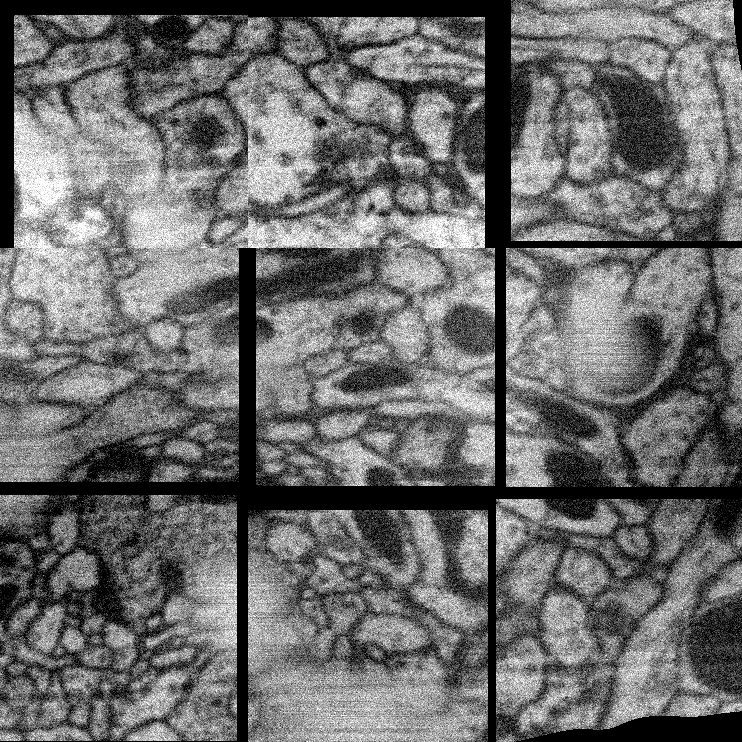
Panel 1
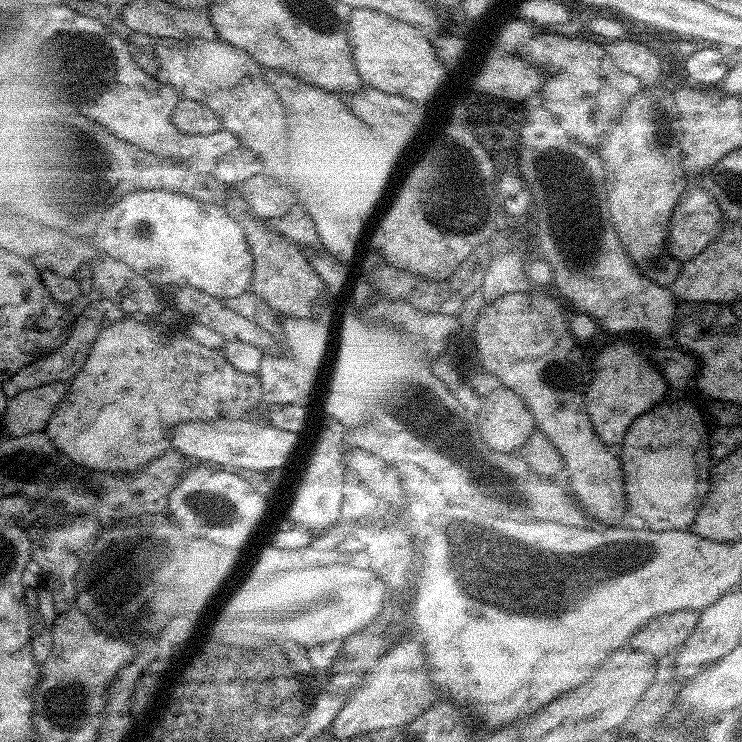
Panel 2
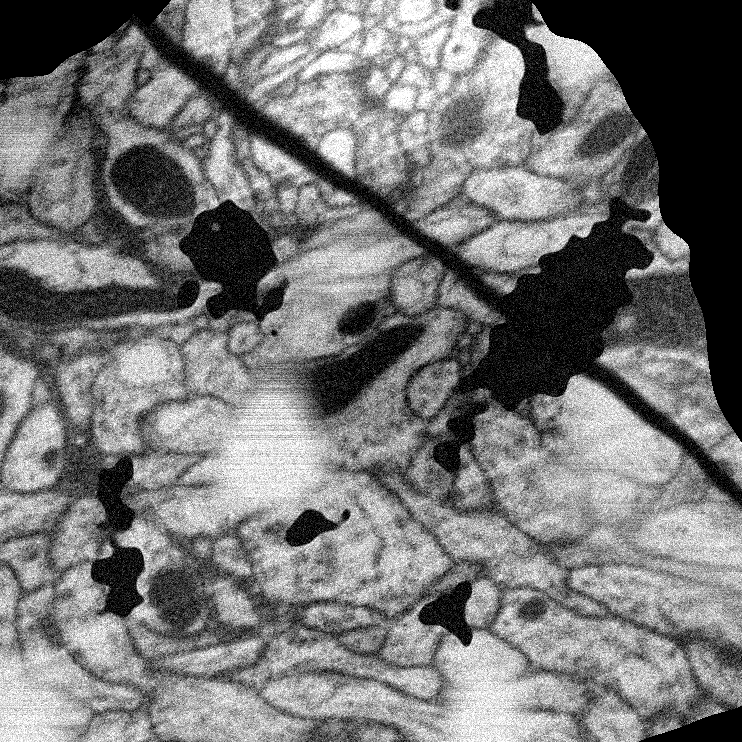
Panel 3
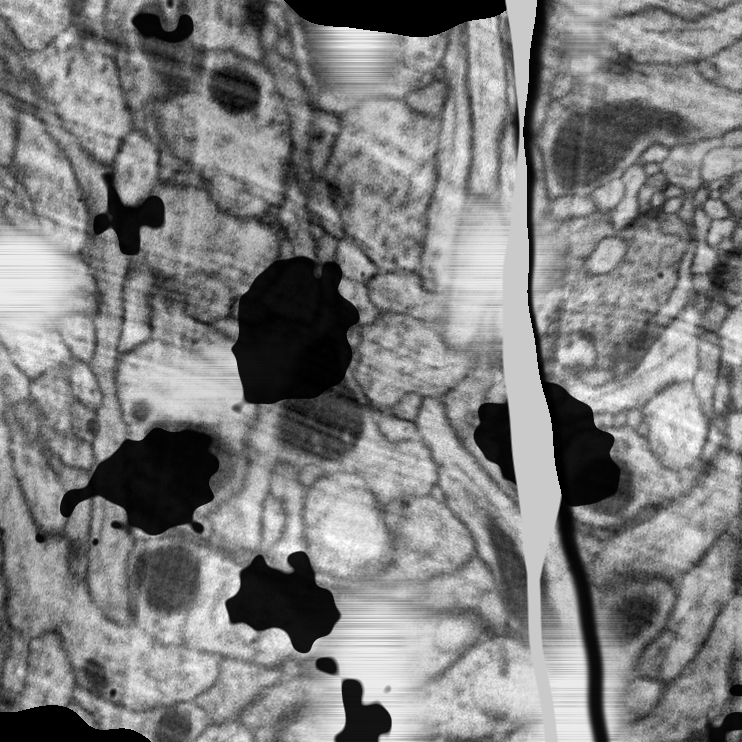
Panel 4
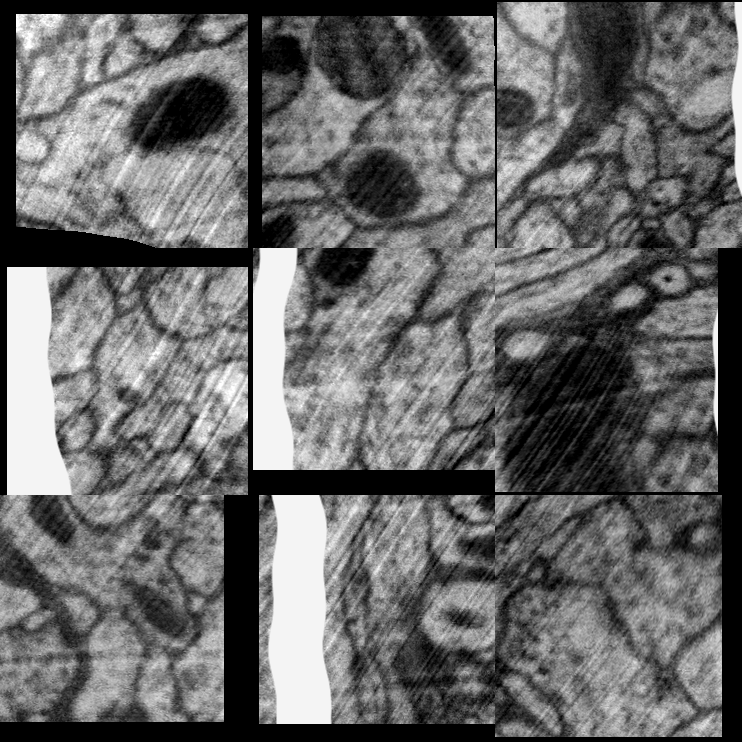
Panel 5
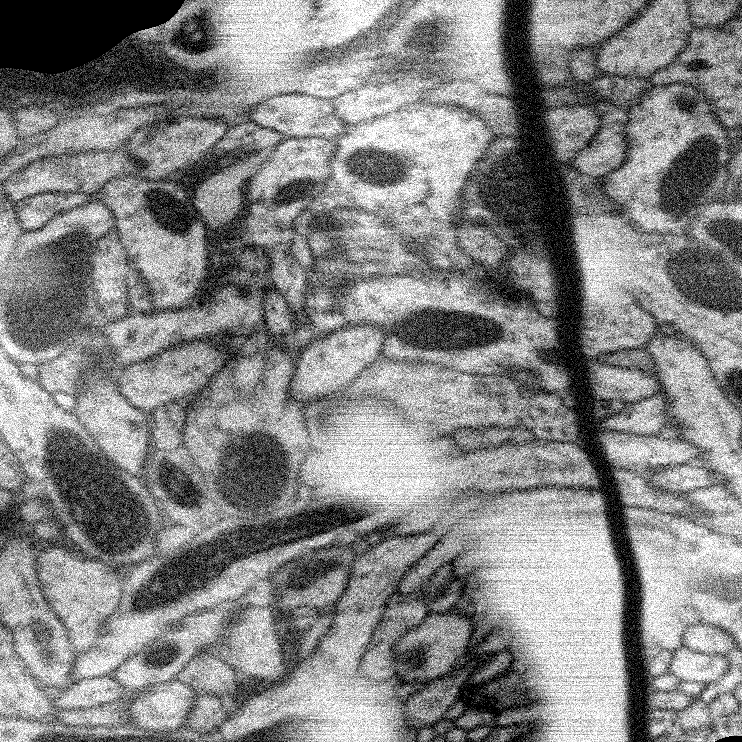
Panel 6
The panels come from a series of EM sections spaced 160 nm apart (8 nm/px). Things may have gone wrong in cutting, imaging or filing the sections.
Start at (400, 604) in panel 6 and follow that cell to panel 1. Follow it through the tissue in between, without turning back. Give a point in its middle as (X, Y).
(332, 541)

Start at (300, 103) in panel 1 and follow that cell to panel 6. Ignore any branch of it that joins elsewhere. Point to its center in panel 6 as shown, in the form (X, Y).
(401, 166)

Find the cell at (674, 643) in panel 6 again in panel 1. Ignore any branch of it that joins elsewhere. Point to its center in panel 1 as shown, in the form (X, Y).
(78, 570)

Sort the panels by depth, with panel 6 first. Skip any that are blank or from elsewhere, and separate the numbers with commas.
6, 1, 3, 4, 2, 5

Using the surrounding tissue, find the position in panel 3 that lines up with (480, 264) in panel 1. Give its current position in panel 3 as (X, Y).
(155, 463)

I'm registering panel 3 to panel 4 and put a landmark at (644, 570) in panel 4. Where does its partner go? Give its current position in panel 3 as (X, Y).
(56, 170)

